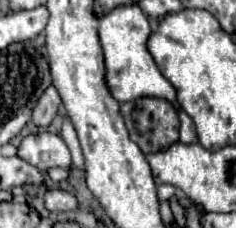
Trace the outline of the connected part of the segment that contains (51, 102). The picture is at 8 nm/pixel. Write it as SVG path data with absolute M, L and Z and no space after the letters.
M50 85L50 89L46 89L42 93L42 97L38 99L38 105L34 107L34 115L32 115L32 121L38 125L38 127L46 127L52 123L54 115L58 113L58 105L60 105L60 95L56 91L54 85Z

